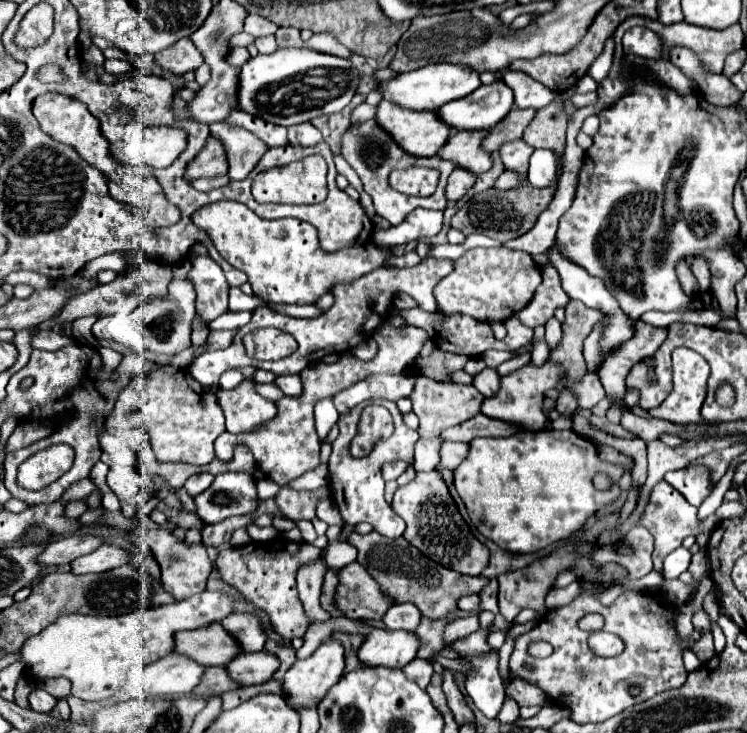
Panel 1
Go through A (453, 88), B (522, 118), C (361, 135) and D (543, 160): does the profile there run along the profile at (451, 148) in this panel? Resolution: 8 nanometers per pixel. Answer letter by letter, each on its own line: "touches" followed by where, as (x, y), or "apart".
A: apart
B: touches (484, 140)
C: touches (447, 160)
D: apart

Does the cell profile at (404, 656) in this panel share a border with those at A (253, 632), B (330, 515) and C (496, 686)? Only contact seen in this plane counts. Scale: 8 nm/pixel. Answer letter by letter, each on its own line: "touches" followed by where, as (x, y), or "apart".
A: apart
B: apart
C: apart

